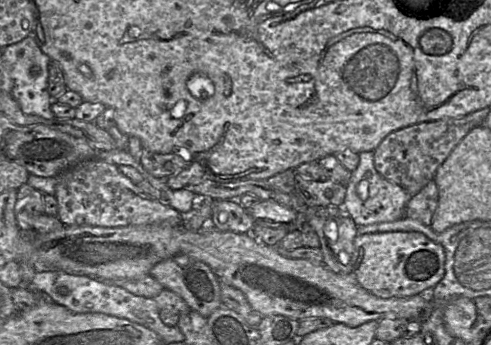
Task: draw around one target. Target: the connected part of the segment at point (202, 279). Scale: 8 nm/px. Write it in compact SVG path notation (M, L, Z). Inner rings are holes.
M179 254L157 263L151 269L150 276L162 284L164 288L182 297L191 310L197 311L206 318L222 304L218 277L206 263L187 255Z

